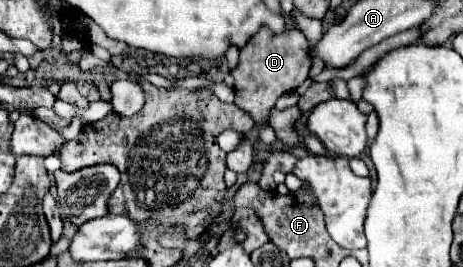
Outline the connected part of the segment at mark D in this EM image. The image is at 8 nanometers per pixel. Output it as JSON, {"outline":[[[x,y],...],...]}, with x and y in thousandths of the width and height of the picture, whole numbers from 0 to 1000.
{"outline":[[[575,97],[549,127],[549,142],[536,150],[531,172],[518,187],[514,247],[501,255],[505,292],[505,345],[510,375],[505,390],[523,412],[540,419],[549,457],[570,472],[562,487],[562,524],[570,539],[587,539],[596,524],[596,502],[587,479],[579,479],[579,419],[592,404],[592,382],[605,352],[639,337],[661,292],[670,262],[670,217],[661,210],[661,142],[652,120],[609,120],[609,127],[583,127]]]}

